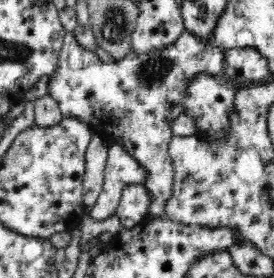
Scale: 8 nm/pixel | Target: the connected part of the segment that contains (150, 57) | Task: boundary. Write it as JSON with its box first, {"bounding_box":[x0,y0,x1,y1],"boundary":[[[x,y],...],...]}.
{"bounding_box":[48,30,223,229],"boundary":[[[184,30],[184,34],[174,44],[150,49],[138,54],[134,49],[115,62],[102,62],[95,50],[85,49],[70,32],[64,38],[64,46],[50,79],[48,79],[48,95],[58,102],[63,118],[77,119],[84,122],[92,132],[98,133],[110,145],[118,145],[131,158],[150,171],[144,183],[126,183],[121,192],[121,199],[114,216],[123,228],[129,229],[142,221],[147,215],[164,216],[166,199],[171,195],[173,185],[173,162],[170,155],[170,144],[174,139],[174,120],[185,114],[185,98],[189,96],[189,87],[199,77],[223,78],[223,49],[212,44],[203,44],[193,33]]]}

